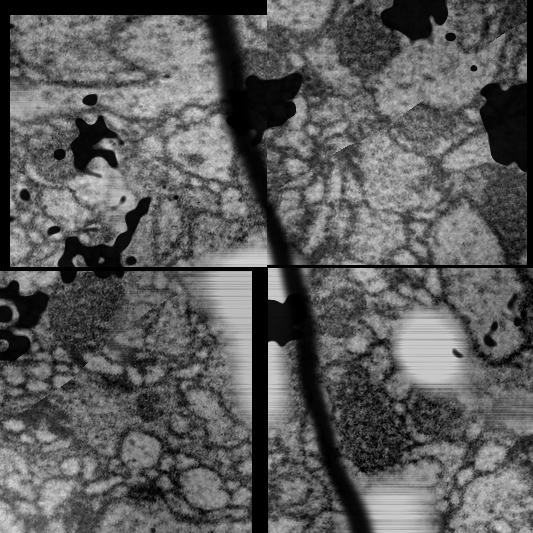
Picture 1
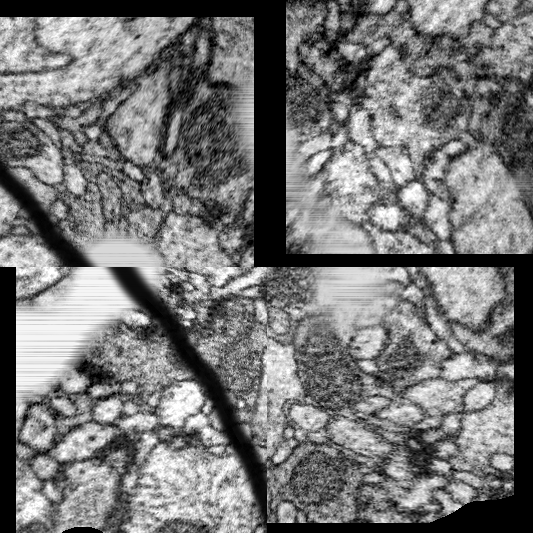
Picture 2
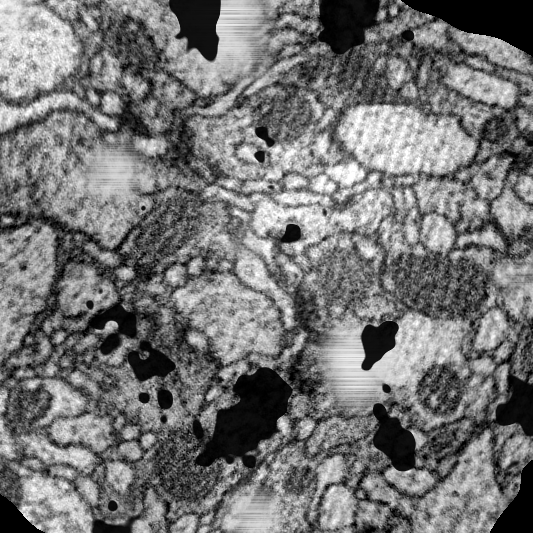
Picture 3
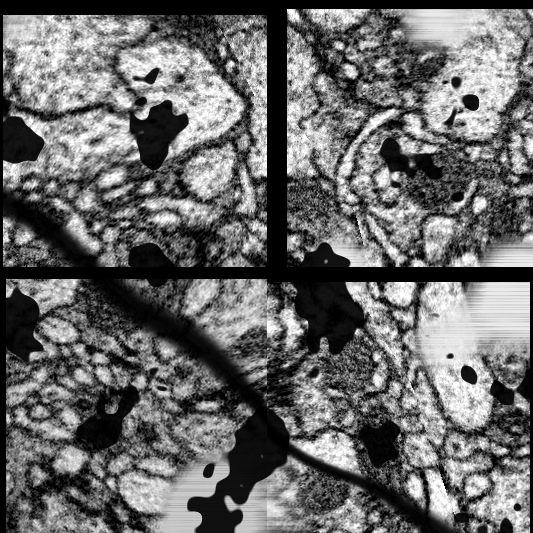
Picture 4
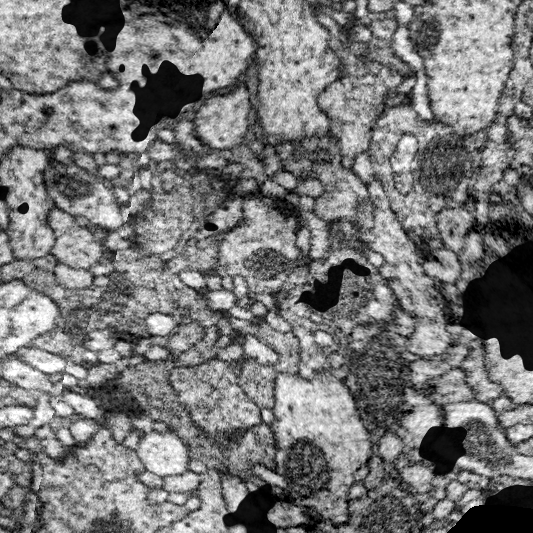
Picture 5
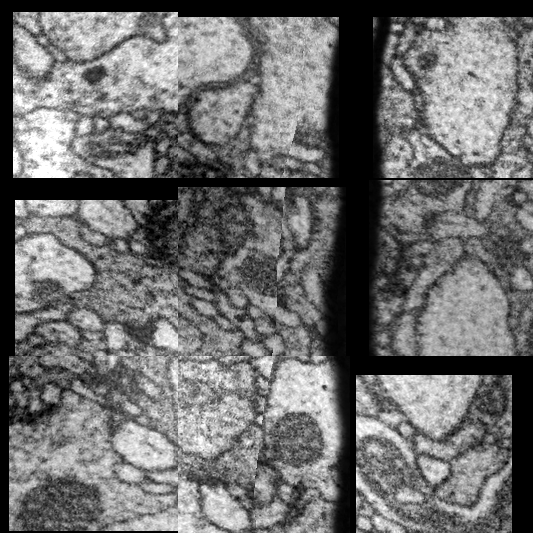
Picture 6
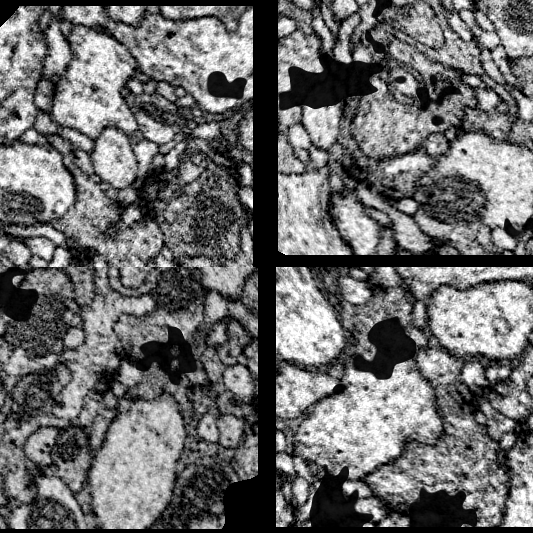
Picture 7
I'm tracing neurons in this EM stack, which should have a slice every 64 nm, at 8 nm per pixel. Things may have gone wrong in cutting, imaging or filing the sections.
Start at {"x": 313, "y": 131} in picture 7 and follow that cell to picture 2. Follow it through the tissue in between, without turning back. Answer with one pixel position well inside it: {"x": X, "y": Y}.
{"x": 180, "y": 399}

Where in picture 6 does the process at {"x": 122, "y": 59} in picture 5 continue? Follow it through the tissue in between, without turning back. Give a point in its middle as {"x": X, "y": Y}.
{"x": 190, "y": 41}

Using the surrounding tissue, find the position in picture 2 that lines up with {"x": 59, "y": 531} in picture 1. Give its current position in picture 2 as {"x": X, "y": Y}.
{"x": 85, "y": 483}

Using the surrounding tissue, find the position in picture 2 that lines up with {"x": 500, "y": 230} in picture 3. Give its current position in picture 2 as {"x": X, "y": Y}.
{"x": 411, "y": 392}

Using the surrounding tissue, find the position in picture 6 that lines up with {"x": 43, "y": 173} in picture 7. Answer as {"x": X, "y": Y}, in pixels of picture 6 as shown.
{"x": 51, "y": 255}

